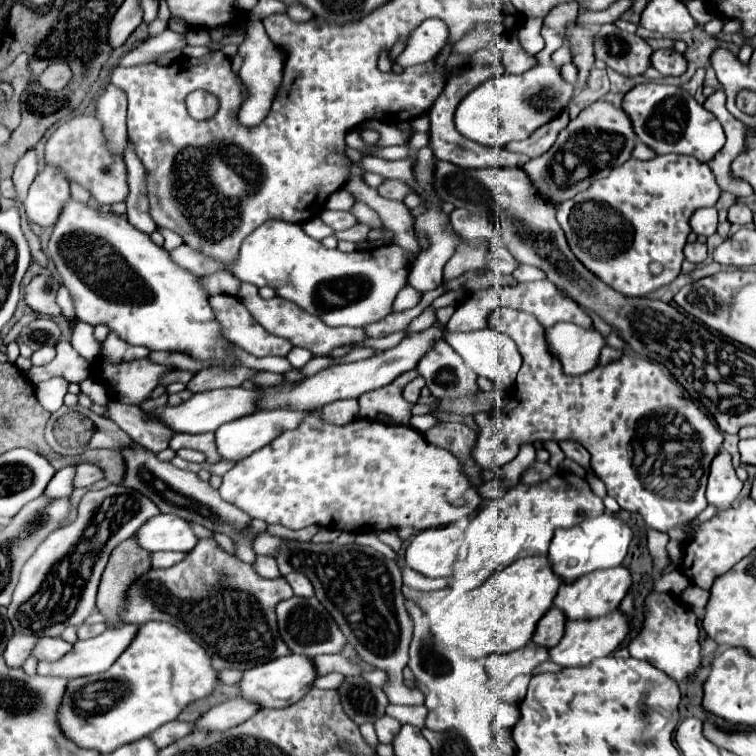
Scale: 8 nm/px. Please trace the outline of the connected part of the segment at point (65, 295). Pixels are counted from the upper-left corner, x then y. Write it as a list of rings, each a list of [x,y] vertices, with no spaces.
[[[59,286],[59,290],[57,290],[57,304],[61,306],[65,318],[73,318],[75,316],[73,304],[71,304],[71,296],[69,296],[69,292],[67,292],[65,286]]]

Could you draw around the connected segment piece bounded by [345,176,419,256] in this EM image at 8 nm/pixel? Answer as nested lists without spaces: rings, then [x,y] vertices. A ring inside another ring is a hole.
[[[351,176],[351,180],[347,180],[345,188],[349,192],[353,192],[353,196],[357,196],[365,204],[369,204],[379,214],[383,224],[391,228],[395,246],[399,246],[405,252],[411,252],[415,256],[419,254],[419,242],[413,236],[413,216],[405,208],[403,202],[385,200],[383,196],[377,194],[377,190],[365,186],[365,182],[361,178],[357,178],[357,176]]]

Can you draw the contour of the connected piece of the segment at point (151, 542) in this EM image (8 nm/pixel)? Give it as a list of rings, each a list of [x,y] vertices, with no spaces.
[[[175,514],[153,516],[135,532],[135,540],[147,552],[157,550],[189,552],[197,544],[197,536],[193,534],[187,520]]]

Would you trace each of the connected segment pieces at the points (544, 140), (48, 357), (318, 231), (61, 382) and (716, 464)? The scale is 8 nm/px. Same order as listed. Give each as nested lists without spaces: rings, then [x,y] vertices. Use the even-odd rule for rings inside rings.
[[[563,112],[563,116],[557,116],[555,120],[551,120],[551,124],[537,128],[527,142],[521,142],[521,144],[515,142],[515,152],[527,152],[527,154],[531,154],[531,158],[545,154],[555,144],[559,132],[567,126],[567,122],[569,122],[569,116],[567,116],[567,112]]]
[[[43,346],[41,350],[35,350],[31,356],[33,364],[49,364],[55,358],[55,348],[53,346]]]
[[[313,218],[313,220],[303,222],[301,228],[303,228],[303,232],[305,232],[307,236],[311,236],[311,238],[315,238],[315,240],[323,240],[325,236],[331,236],[331,234],[333,234],[333,230],[327,228],[319,218]]]
[[[49,378],[41,384],[35,386],[35,396],[39,398],[39,404],[47,410],[47,412],[55,412],[63,406],[63,396],[67,394],[69,382],[65,378]]]
[[[719,450],[711,460],[709,468],[709,484],[707,484],[707,500],[717,506],[717,510],[733,508],[743,482],[737,478],[735,468],[731,464],[731,454],[727,450]]]

